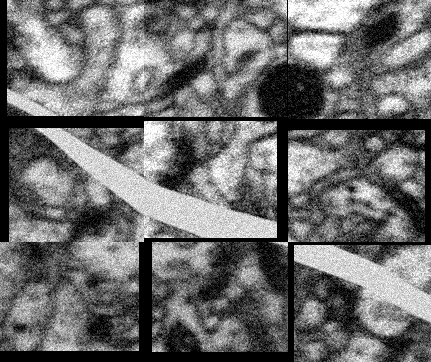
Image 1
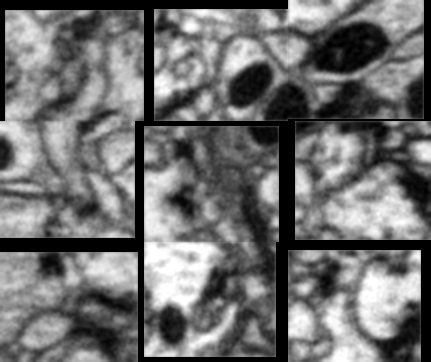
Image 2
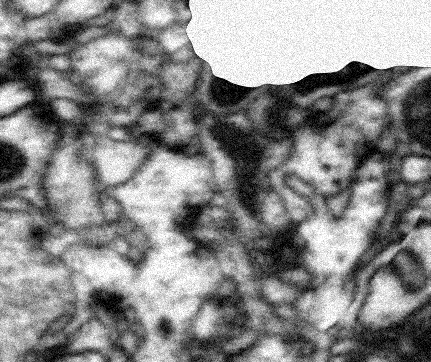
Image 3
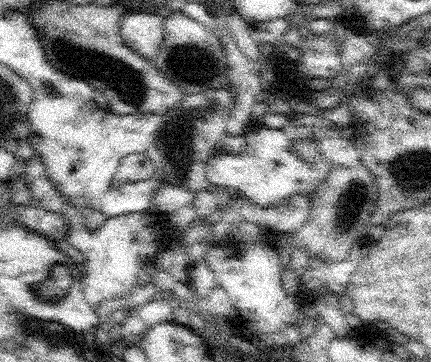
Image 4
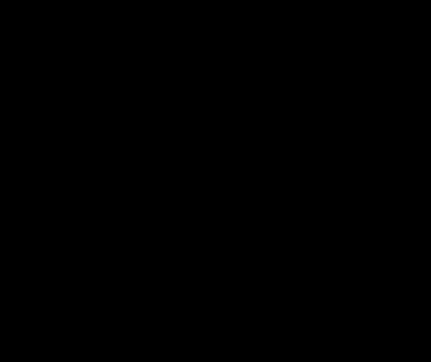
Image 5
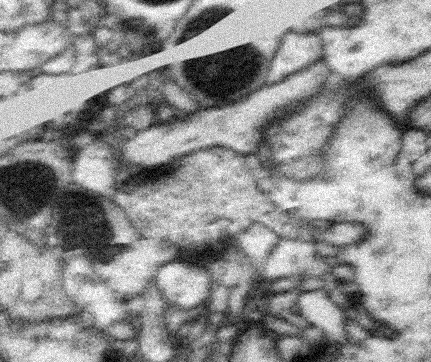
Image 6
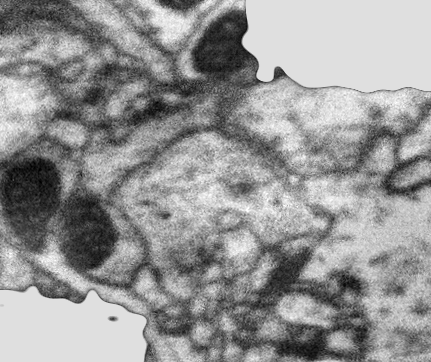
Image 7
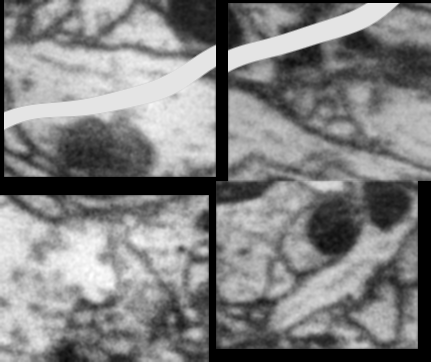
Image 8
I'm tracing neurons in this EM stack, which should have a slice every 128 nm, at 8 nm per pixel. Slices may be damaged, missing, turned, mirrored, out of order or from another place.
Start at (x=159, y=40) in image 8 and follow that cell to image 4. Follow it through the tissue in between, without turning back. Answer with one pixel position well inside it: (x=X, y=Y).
(x=141, y=32)

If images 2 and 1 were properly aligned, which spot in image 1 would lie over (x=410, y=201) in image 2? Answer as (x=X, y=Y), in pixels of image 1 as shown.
(x=395, y=209)

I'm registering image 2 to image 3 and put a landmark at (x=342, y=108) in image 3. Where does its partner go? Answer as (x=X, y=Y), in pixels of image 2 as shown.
(x=343, y=97)

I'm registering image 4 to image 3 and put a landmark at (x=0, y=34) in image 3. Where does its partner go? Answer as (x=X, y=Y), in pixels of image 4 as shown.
(x=415, y=21)

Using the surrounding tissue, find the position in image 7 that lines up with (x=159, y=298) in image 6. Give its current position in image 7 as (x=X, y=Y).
(x=141, y=294)

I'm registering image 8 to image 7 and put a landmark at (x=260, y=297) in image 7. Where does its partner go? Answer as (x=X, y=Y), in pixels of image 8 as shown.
(x=164, y=327)

